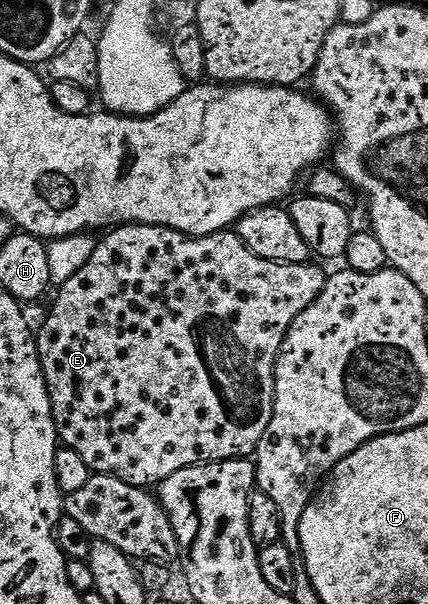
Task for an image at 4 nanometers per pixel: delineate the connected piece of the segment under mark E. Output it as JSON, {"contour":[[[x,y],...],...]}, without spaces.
{"contour":[[[118,225],[110,233],[103,243],[101,240],[95,246],[90,261],[79,269],[76,277],[61,284],[59,307],[47,317],[42,332],[39,330],[36,335],[59,440],[80,453],[91,472],[111,475],[133,487],[147,489],[157,488],[159,483],[172,477],[172,473],[180,473],[180,469],[253,456],[274,416],[274,378],[286,334],[300,313],[311,307],[326,288],[327,272],[310,263],[273,263],[256,257],[234,233],[195,237],[173,231],[171,227],[145,225]]]}

